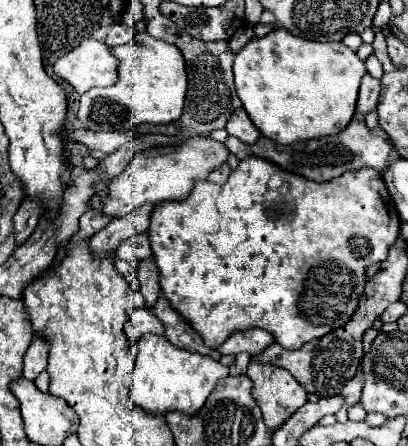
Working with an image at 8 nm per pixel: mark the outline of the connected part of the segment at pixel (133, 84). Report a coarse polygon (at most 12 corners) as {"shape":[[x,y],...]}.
{"shape":[[148,32],[111,49],[118,80],[80,96],[90,130],[180,118],[182,52]]}

